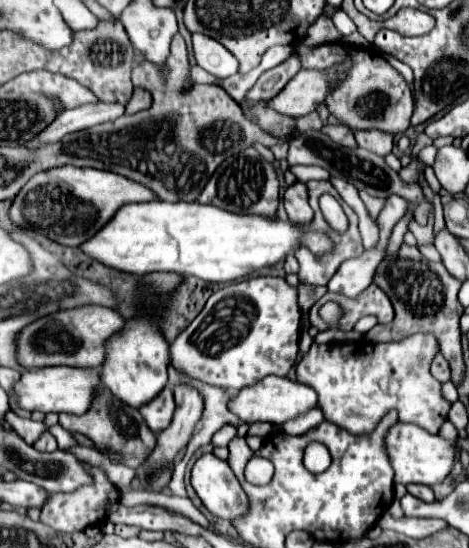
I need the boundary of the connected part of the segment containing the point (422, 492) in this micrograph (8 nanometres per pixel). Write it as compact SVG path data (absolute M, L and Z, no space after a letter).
M407 485L407 491L409 491L413 497L423 499L423 501L427 501L427 503L435 501L435 497L433 497L433 489L427 487L427 485Z

